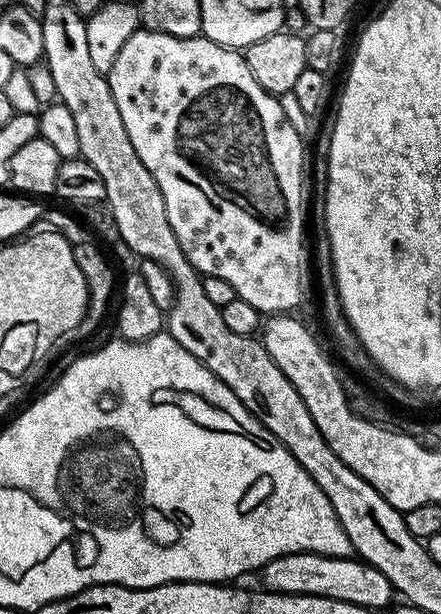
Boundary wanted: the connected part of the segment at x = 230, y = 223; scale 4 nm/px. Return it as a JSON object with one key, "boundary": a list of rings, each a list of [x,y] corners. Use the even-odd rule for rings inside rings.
{"boundary":[[[143,28],[136,30],[134,36],[130,36],[130,40],[126,40],[126,44],[122,44],[122,49],[114,59],[112,67],[108,69],[106,77],[110,84],[110,92],[114,92],[114,104],[118,104],[118,113],[122,116],[123,126],[126,127],[126,136],[130,136],[130,144],[134,144],[134,152],[138,152],[138,160],[142,160],[142,164],[146,164],[150,176],[154,176],[154,180],[162,192],[162,200],[166,204],[166,216],[170,220],[170,228],[174,228],[174,236],[178,236],[178,244],[182,248],[186,260],[190,260],[190,264],[201,276],[218,276],[218,280],[226,280],[226,284],[231,284],[234,287],[236,297],[246,300],[246,304],[254,304],[254,308],[258,308],[261,315],[271,316],[295,311],[295,306],[304,298],[304,278],[306,282],[306,202],[304,206],[304,194],[306,198],[306,182],[304,186],[306,143],[298,136],[298,132],[294,132],[294,124],[290,124],[290,120],[286,120],[286,112],[282,112],[279,97],[266,92],[266,88],[262,88],[262,84],[258,84],[258,80],[254,80],[254,72],[250,72],[250,64],[246,64],[243,53],[239,49],[223,46],[203,36],[179,38],[178,36],[170,36],[166,32]]]}

